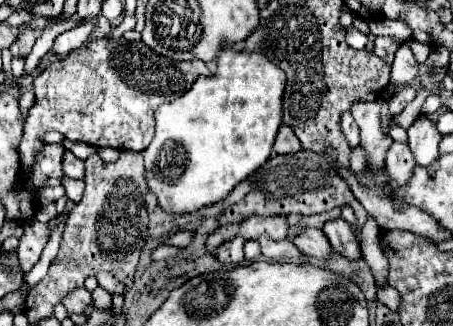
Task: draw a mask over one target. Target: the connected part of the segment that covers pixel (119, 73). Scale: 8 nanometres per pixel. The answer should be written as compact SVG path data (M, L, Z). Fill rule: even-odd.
M123 38L93 40L87 46L81 46L79 50L71 52L67 58L53 62L33 82L35 104L29 110L27 126L23 132L21 146L19 146L19 154L23 156L21 164L27 172L27 176L33 174L35 156L41 152L41 148L45 144L41 140L41 136L51 130L65 134L65 138L69 138L69 140L87 142L95 148L111 146L117 150L137 150L137 152L145 150L147 144L151 142L153 130L155 130L155 124L153 124L155 108L161 106L163 102L171 102L179 96L183 96L195 84L195 80L199 76L211 76L205 62L175 62L175 60L169 60L165 56L151 52L151 48L147 48L143 42L127 42Z

